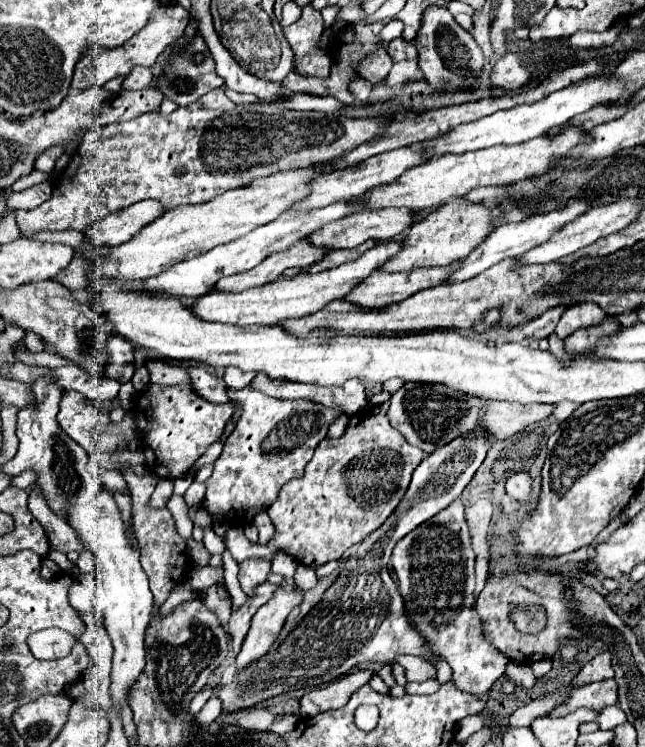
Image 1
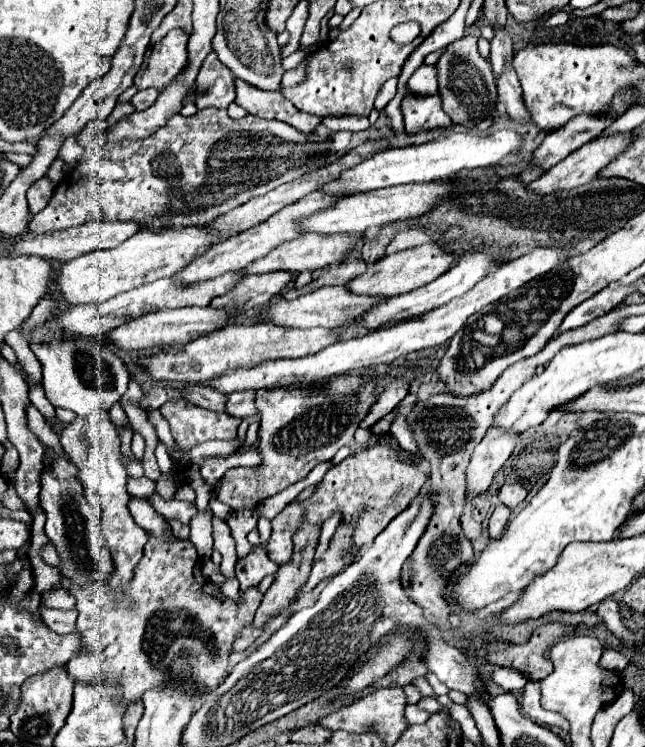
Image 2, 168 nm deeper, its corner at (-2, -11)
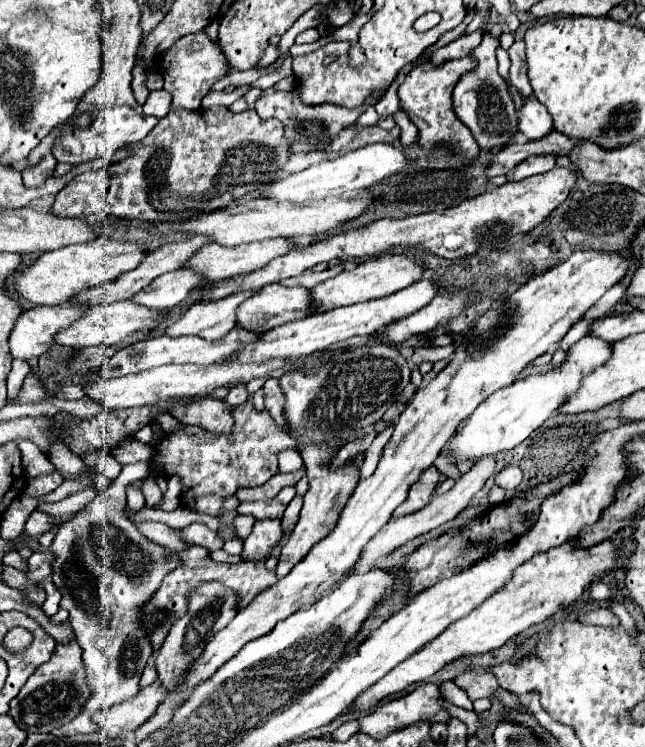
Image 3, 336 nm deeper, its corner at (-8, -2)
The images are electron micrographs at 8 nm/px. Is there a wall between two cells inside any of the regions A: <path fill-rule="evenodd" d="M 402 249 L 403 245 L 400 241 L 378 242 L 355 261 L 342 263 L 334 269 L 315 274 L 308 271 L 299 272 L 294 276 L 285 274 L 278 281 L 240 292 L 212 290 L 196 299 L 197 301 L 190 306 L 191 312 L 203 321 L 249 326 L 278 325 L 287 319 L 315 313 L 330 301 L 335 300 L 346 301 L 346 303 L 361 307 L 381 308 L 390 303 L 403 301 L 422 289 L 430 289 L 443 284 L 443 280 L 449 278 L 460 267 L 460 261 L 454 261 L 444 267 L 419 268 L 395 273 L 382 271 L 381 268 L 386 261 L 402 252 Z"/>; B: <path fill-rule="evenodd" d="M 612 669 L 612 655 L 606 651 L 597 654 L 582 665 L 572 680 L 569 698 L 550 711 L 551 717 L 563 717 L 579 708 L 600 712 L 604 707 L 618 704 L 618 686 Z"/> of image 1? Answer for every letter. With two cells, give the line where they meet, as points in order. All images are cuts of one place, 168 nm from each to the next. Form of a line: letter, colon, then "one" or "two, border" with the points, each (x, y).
A: two, border (380, 269), (378, 268), (371, 272), (342, 299)
B: two, border (611, 679), (607, 678), (591, 683), (572, 685)

